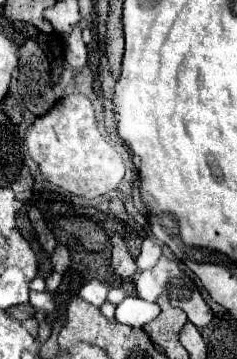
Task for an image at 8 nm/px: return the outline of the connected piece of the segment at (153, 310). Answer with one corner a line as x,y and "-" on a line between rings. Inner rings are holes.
127,296
119,306
117,306
117,312
115,312
115,318
121,322
121,324
127,324
127,326
139,326
143,328
147,322
151,322
153,318
157,318
161,312
159,304
157,302
147,302
139,296

